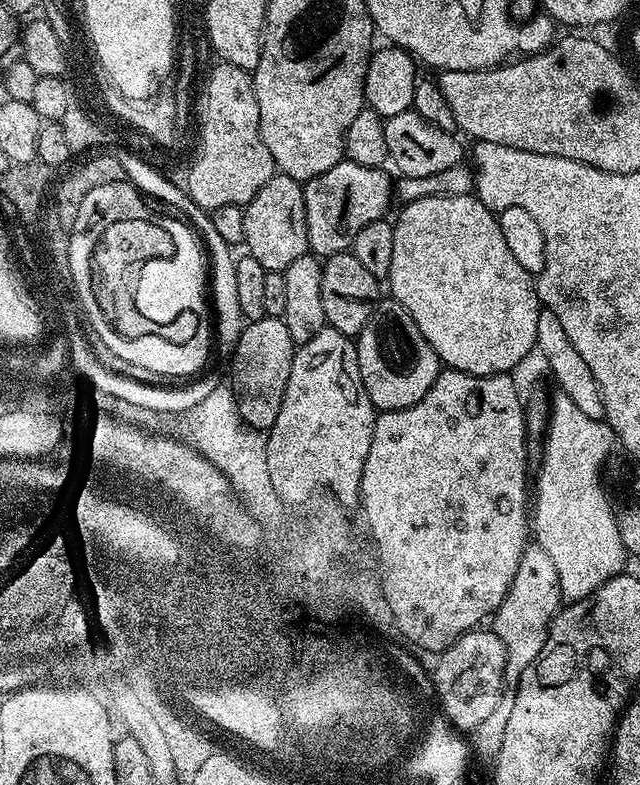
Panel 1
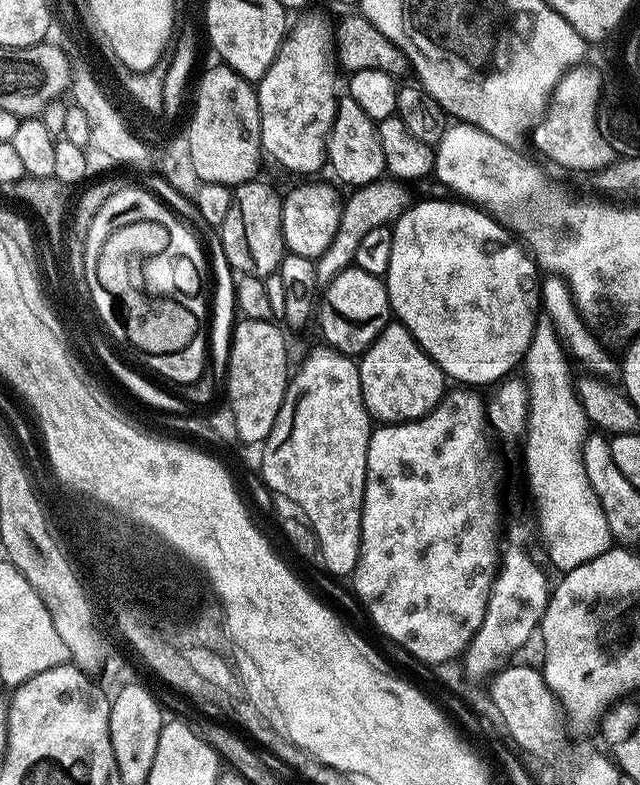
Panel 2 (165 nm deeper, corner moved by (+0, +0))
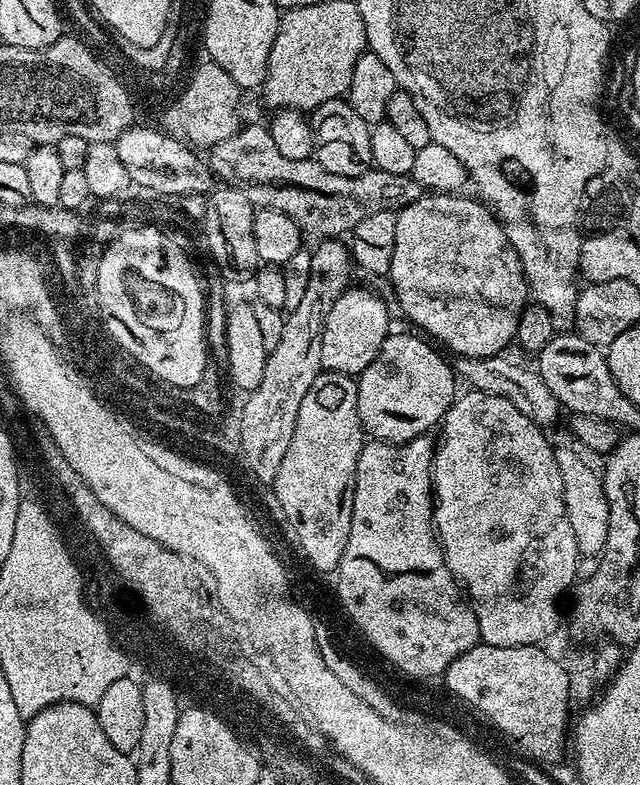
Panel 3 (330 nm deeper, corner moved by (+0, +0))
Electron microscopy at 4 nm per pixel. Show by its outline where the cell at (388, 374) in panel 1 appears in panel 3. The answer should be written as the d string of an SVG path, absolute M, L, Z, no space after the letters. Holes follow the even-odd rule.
M396 331L389 334L374 362L370 362L356 380L358 418L371 439L404 444L407 440L431 433L431 428L435 429L443 421L448 407L458 395L458 377L453 365L447 364L423 335L415 335Z

